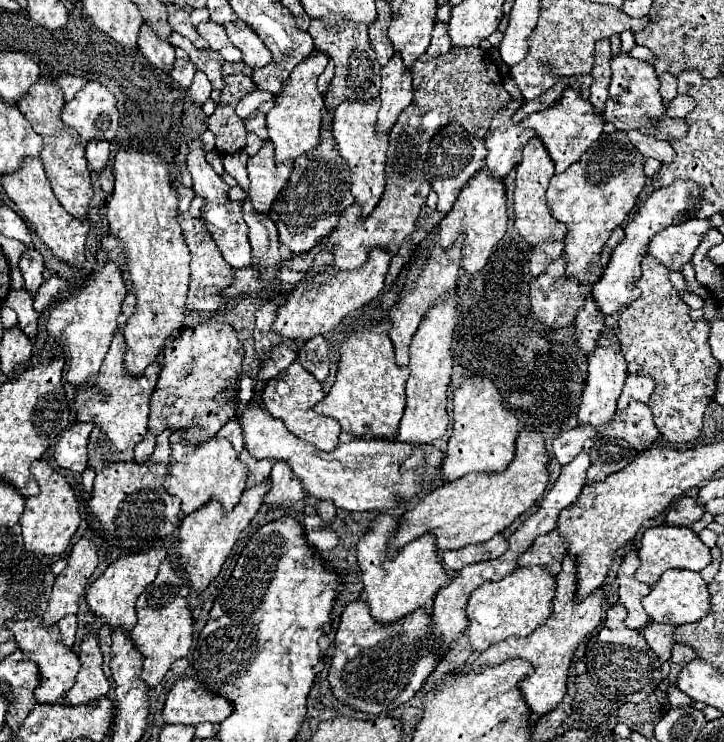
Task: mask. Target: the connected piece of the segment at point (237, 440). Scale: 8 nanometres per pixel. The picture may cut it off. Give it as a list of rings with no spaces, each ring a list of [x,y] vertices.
[[[229,420],[229,422],[217,432],[217,436],[229,440],[229,442],[233,444],[233,448],[235,448],[237,454],[241,454],[241,450],[245,448],[245,444],[243,444],[243,434],[241,434],[241,426],[237,424],[237,420]]]

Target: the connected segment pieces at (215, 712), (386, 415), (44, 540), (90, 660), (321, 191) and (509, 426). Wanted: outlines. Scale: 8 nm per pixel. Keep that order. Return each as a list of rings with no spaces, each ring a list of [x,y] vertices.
[[[179,678],[175,686],[169,690],[163,722],[165,724],[191,724],[197,726],[201,722],[219,724],[223,718],[231,714],[231,702],[213,696],[209,690],[201,688],[193,678]]]
[[[385,320],[377,326],[365,326],[343,340],[335,384],[315,406],[317,414],[335,418],[341,428],[353,436],[391,440],[399,428],[399,420],[405,410],[405,382],[409,378],[409,368],[399,368],[395,364],[389,328],[391,322]]]
[[[37,460],[31,466],[31,474],[37,480],[41,492],[37,496],[25,498],[25,512],[19,520],[23,526],[23,540],[25,550],[31,554],[45,554],[45,556],[59,556],[67,550],[71,536],[79,528],[81,516],[79,516],[79,504],[77,498],[69,486],[69,482],[57,474],[47,462]]]
[[[87,636],[77,652],[81,660],[81,670],[77,674],[77,680],[73,688],[67,692],[67,704],[69,706],[81,706],[81,704],[93,704],[99,698],[107,694],[107,678],[103,674],[103,656],[97,644],[95,636]]]
[[[321,130],[319,146],[309,156],[301,156],[295,160],[291,178],[271,208],[271,220],[279,230],[279,240],[291,252],[311,250],[337,226],[339,214],[355,202],[349,192],[349,182],[351,176],[337,154],[333,134],[329,130]]]
[[[467,378],[453,394],[453,434],[447,440],[445,460],[441,480],[453,482],[461,476],[473,472],[503,472],[515,452],[515,438],[519,434],[519,422],[513,410],[507,410],[501,402],[499,390],[493,386],[491,380],[485,378]]]

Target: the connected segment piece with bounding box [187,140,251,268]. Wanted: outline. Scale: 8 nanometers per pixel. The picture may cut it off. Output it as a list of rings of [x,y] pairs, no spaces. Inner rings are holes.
[[[193,140],[189,144],[189,156],[187,156],[187,170],[193,176],[193,190],[197,196],[205,200],[205,206],[201,210],[201,218],[213,236],[217,248],[221,250],[223,258],[231,268],[245,268],[251,264],[251,244],[247,236],[247,224],[243,220],[243,202],[229,200],[229,186],[215,174],[215,170],[205,162],[205,150],[199,140]]]

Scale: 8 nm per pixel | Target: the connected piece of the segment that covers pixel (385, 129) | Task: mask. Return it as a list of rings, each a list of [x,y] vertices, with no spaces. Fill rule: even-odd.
[[[395,54],[383,66],[383,82],[381,82],[381,110],[377,118],[379,134],[389,134],[397,116],[411,104],[413,88],[411,88],[411,72],[403,66],[399,54]]]

